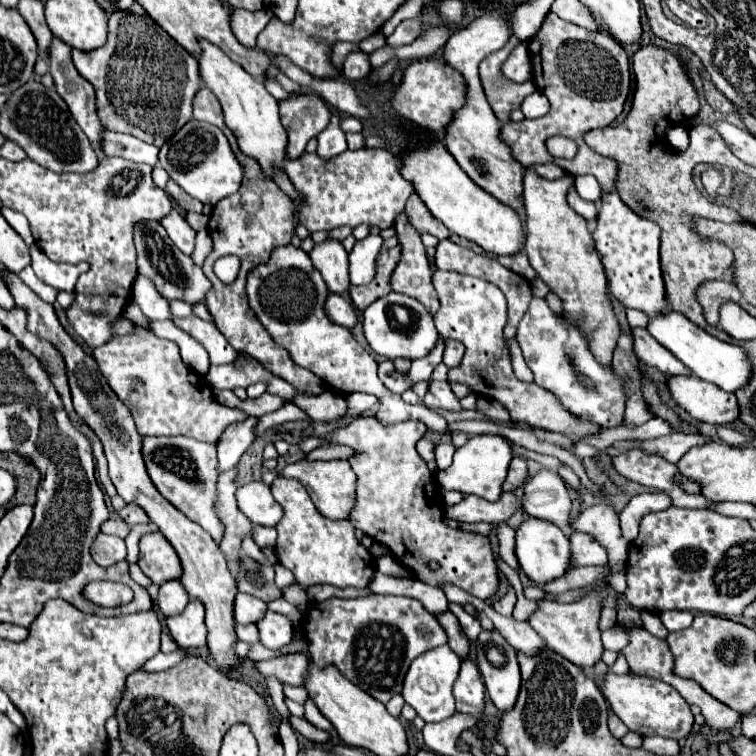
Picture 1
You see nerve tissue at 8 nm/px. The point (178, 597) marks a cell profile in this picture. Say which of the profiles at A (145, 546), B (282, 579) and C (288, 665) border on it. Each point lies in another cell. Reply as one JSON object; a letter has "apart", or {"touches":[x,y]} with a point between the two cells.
{"A":{"touches":[168,579]},"B":"apart","C":"apart"}

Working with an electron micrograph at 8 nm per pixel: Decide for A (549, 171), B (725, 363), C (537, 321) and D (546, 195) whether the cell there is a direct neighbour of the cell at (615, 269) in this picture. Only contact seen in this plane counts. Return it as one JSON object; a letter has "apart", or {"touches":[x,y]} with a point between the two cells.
{"A":"apart","B":{"touches":[659,313]},"C":"apart","D":{"touches":[600,260]}}

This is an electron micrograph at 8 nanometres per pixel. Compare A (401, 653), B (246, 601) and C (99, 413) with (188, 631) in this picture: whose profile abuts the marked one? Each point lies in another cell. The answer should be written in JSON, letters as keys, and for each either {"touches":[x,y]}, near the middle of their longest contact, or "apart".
{"A":"apart","B":"apart","C":{"touches":[204,617]}}

